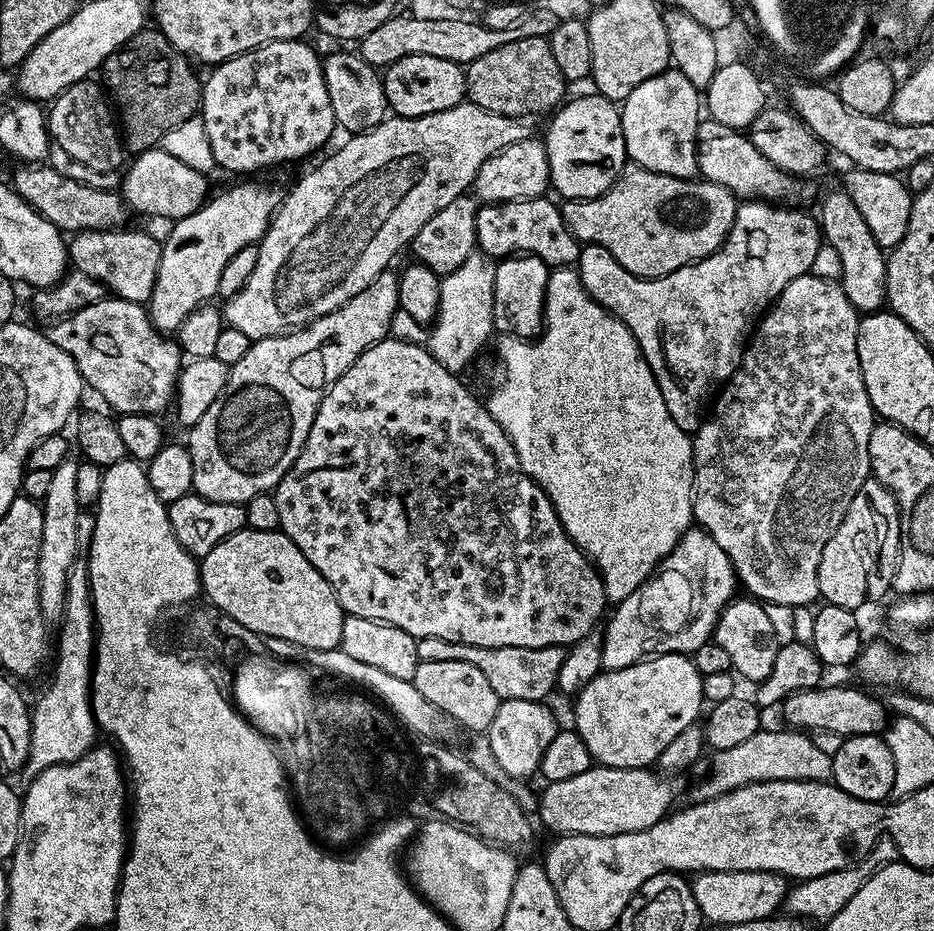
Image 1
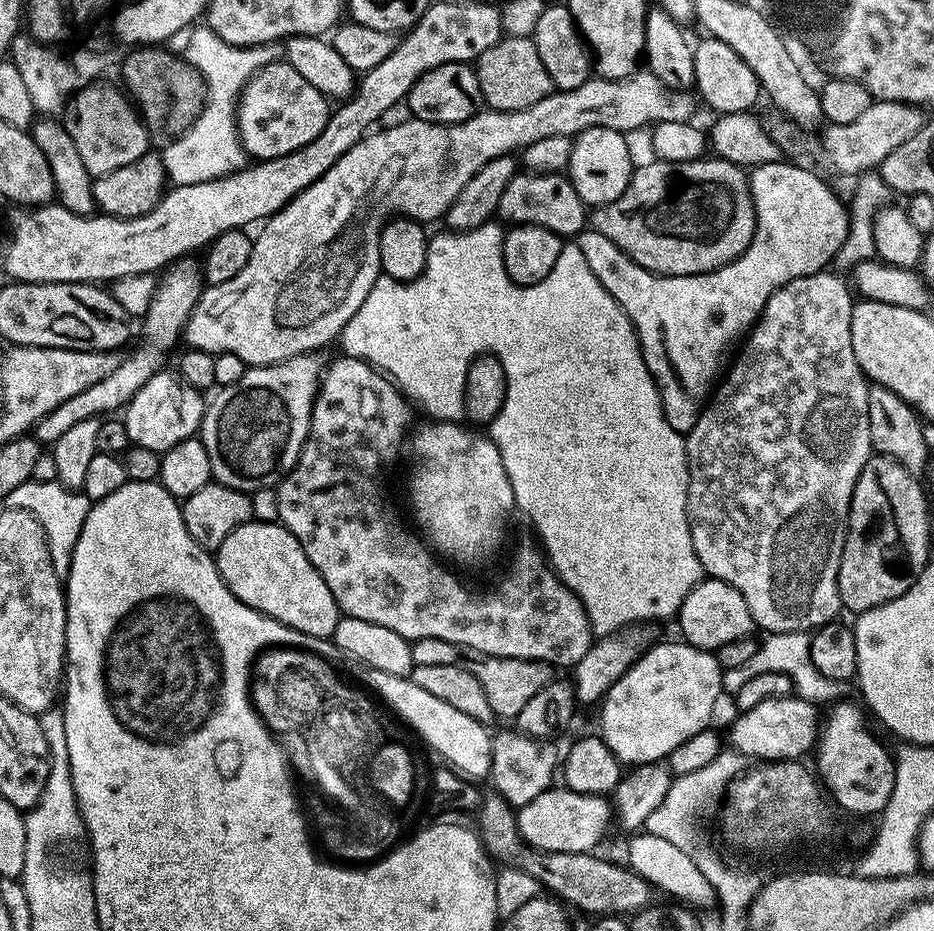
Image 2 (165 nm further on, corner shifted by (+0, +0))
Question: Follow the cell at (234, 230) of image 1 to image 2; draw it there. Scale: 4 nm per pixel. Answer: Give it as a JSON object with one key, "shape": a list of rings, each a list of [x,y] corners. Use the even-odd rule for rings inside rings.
{"shape":[[[177,262],[159,277],[156,293],[150,302],[148,313],[142,318],[144,341],[137,346],[136,352],[130,353],[128,358],[126,356],[121,359],[119,366],[106,378],[94,382],[94,386],[86,386],[86,390],[82,390],[82,394],[74,394],[74,398],[66,398],[66,402],[62,402],[62,406],[58,406],[37,422],[34,435],[41,445],[56,444],[58,438],[62,438],[62,434],[66,434],[66,430],[78,426],[78,422],[104,418],[127,408],[134,398],[134,394],[138,390],[142,390],[142,386],[146,386],[146,382],[150,378],[154,378],[154,374],[158,374],[167,365],[164,363],[168,360],[168,351],[176,343],[178,345],[181,343],[184,326],[196,308],[197,302],[200,301],[202,272],[197,265],[195,268],[194,265],[188,263],[192,262]]]}

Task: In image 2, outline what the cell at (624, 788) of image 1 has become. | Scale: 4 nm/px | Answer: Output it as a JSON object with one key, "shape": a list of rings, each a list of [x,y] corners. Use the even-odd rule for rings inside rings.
{"shape":[[[563,786],[547,788],[534,802],[526,802],[516,812],[516,825],[522,838],[539,852],[592,852],[613,820],[613,805],[605,797],[578,794]]]}

